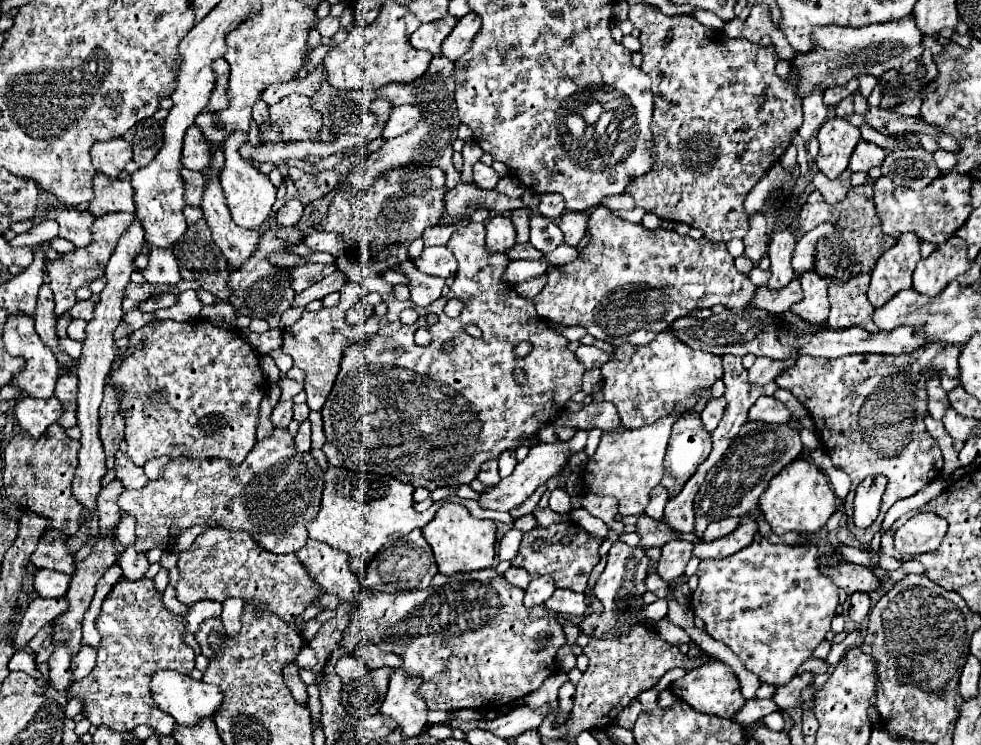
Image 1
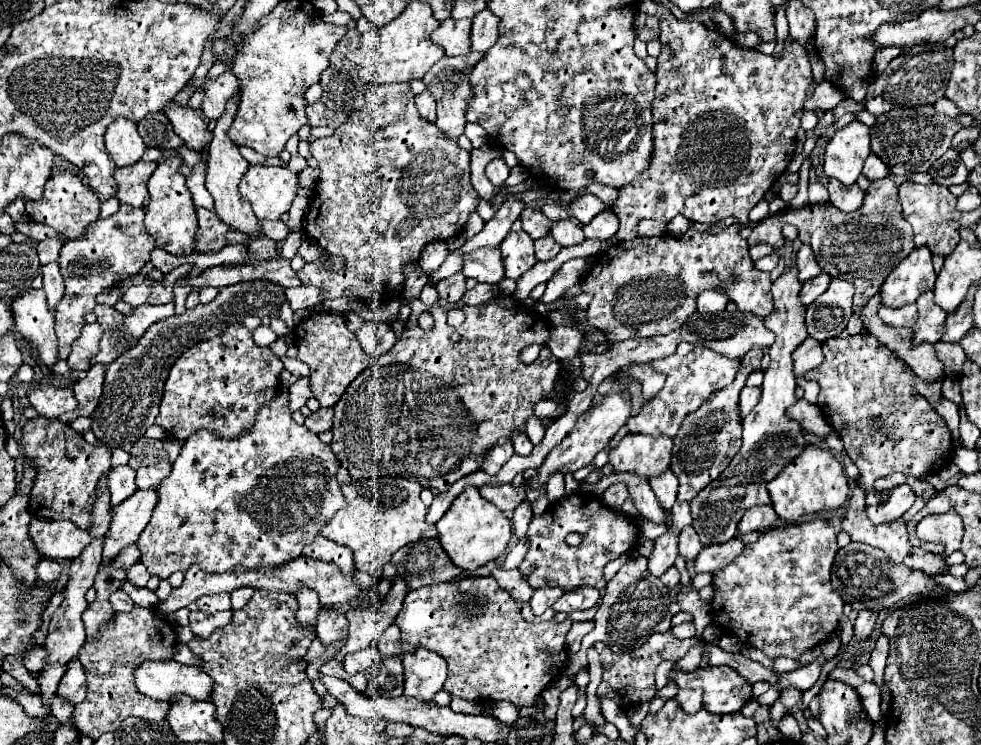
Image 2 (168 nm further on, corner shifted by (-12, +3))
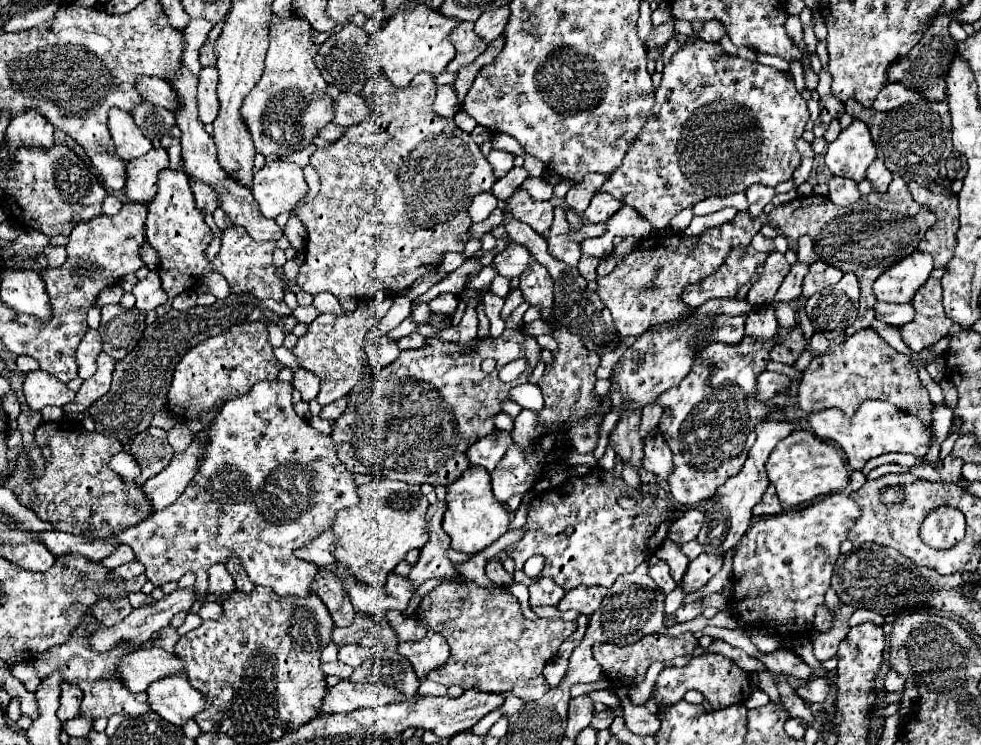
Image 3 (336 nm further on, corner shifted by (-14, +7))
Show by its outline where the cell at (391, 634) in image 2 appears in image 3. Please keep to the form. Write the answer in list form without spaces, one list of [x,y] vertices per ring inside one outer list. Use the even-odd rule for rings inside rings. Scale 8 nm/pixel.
[[[388,612],[386,614],[388,624],[392,626],[392,630],[398,636],[398,642],[414,642],[414,640],[422,640],[426,636],[426,628],[420,628],[420,624],[412,618],[412,616],[404,616],[402,612]]]

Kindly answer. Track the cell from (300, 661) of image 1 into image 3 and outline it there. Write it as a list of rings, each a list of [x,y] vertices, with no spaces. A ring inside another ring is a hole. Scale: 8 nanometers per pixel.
[[[336,660],[336,662],[326,662],[326,664],[322,664],[322,672],[324,672],[326,676],[338,676],[338,678],[342,678],[342,680],[348,680],[348,678],[352,676],[354,668],[350,668],[348,664]]]

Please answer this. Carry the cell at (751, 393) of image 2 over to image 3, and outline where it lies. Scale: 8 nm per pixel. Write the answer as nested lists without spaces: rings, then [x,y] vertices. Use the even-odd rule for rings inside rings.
[[[762,372],[758,376],[758,382],[756,382],[758,390],[756,390],[756,400],[760,402],[766,402],[770,400],[772,396],[776,396],[776,392],[784,390],[790,386],[790,378],[784,376],[784,374],[776,374],[776,372]]]

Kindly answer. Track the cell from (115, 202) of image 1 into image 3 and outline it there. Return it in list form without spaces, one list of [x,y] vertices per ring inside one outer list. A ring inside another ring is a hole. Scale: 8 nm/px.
[[[164,148],[150,150],[138,160],[126,164],[126,196],[130,202],[150,202],[156,196],[156,176],[168,166]]]

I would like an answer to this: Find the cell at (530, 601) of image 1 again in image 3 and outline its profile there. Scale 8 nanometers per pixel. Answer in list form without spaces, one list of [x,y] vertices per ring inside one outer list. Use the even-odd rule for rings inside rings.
[[[540,578],[530,586],[530,606],[556,606],[562,600],[564,590],[554,580]]]

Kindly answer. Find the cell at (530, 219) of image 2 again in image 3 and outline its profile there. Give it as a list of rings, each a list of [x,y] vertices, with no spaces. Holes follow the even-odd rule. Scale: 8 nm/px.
[[[516,192],[508,200],[508,210],[512,212],[516,220],[528,224],[542,236],[546,236],[552,224],[552,216],[554,216],[554,206],[550,202],[532,200],[530,196],[526,196],[526,192]]]

